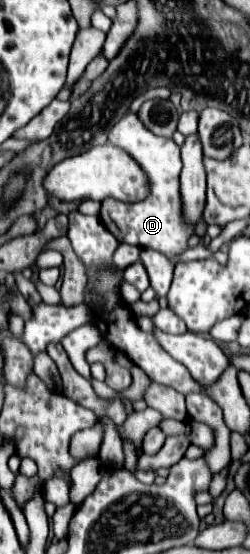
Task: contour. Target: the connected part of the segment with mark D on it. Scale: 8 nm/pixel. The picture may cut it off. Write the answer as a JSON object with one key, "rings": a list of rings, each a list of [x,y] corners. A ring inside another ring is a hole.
{"rings":[[[127,113],[119,119],[109,133],[109,143],[125,149],[135,157],[135,161],[143,167],[149,177],[151,193],[139,203],[125,203],[117,199],[101,201],[101,221],[115,235],[119,243],[137,245],[141,249],[155,249],[165,257],[181,255],[187,249],[187,241],[195,235],[195,227],[183,219],[183,203],[179,191],[179,173],[181,173],[181,157],[179,145],[173,139],[153,135],[137,117],[137,113]]]}

